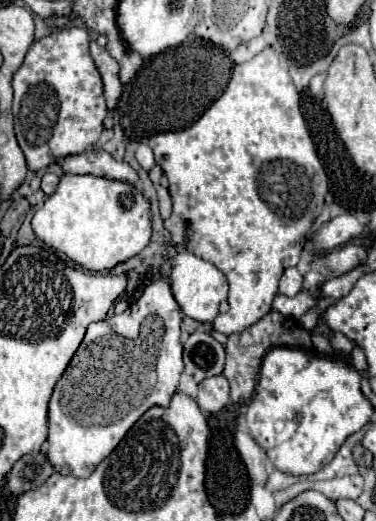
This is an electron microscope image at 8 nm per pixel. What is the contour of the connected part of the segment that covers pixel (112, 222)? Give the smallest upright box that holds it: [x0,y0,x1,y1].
[32,175,152,271]

